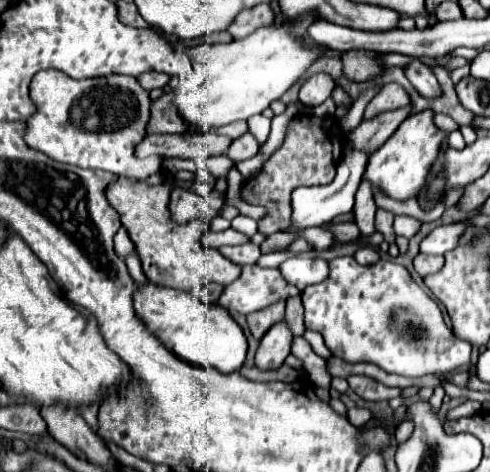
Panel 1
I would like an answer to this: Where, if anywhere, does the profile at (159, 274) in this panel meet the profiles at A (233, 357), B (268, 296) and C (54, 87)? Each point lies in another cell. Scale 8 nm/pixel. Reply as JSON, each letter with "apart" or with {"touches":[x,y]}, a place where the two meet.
{"A":{"touches":[166,287]},"B":{"touches":[234,279]},"C":{"touches":[130,178]}}

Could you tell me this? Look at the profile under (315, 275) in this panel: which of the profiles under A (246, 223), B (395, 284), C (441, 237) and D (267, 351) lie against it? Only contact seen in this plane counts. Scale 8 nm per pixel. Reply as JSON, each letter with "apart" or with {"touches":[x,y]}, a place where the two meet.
{"A":"apart","B":{"touches":[321,280]},"C":"apart","D":"apart"}

